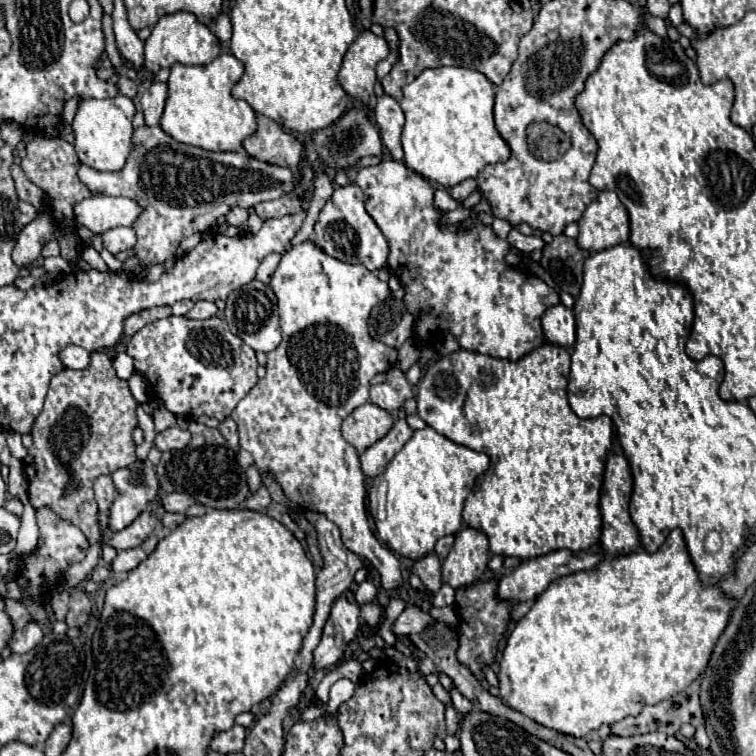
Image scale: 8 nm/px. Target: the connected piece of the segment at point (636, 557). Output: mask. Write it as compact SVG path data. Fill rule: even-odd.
M679 529L671 531L667 541L653 555L641 551L641 553L631 553L631 555L623 555L623 557L605 557L599 563L597 561L599 561L599 555L595 555L595 553L589 553L589 551L573 553L569 549L561 549L561 551L553 551L553 553L547 553L547 555L541 555L541 557L535 557L535 559L527 559L527 561L521 561L511 573L503 575L497 581L497 593L495 593L497 599L515 601L515 603L531 601L531 599L535 599L535 595L541 593L535 599L529 613L515 623L511 635L507 637L507 643L505 643L501 661L499 661L499 675L497 675L499 677L499 697L503 699L503 703L507 707L527 715L535 723L539 723L543 727L549 727L549 729L555 729L555 731L565 733L565 735L573 735L573 737L585 737L589 731L599 729L599 725L603 725L603 723L613 725L621 719L625 719L627 715L635 717L643 711L645 705L657 705L659 701L665 701L665 699L673 697L675 693L681 693L683 689L687 689L687 685L691 685L691 681L697 679L705 671L705 667L709 663L709 657L713 653L713 647L715 647L719 635L723 633L723 629L727 627L729 615L735 607L735 601L723 597L719 587L703 587L701 585L701 581L697 577L697 571L695 571L695 567L689 559L689 553L687 553L687 547L685 547L685 541L683 541L683 535L679 533Z

